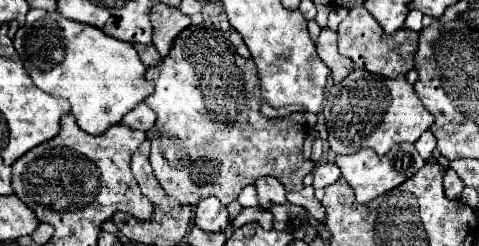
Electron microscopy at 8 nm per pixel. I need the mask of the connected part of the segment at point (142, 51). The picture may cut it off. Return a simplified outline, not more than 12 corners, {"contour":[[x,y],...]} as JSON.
{"contour":[[133,43],[139,59],[147,67],[157,65],[161,55],[155,45]]}

